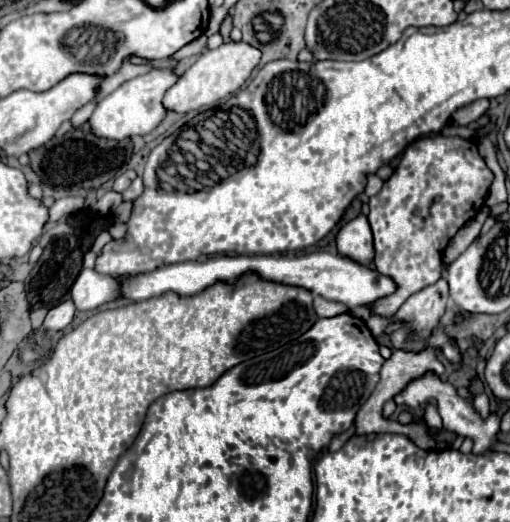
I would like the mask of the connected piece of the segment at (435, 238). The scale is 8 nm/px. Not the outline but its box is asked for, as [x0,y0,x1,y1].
[368,135,494,305]

